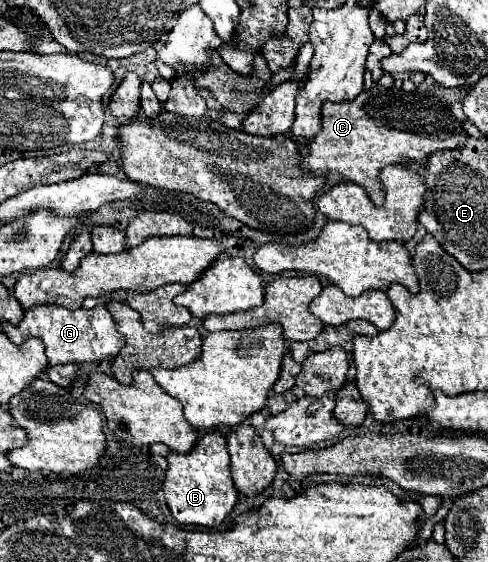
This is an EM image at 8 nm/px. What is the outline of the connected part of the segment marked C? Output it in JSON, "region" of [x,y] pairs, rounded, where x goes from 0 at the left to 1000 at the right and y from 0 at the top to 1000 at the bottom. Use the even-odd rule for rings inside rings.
{"region":[[[861,133],[852,165],[832,165],[816,155],[766,155],[713,183],[664,183],[660,230],[631,251],[631,272],[619,279],[615,297],[635,308],[693,308],[709,322],[746,333],[766,365],[783,365],[787,343],[775,326],[783,297],[865,286],[889,269],[939,265],[955,251],[947,215],[930,208],[926,187],[906,173],[910,162],[885,148],[885,137]]]}

